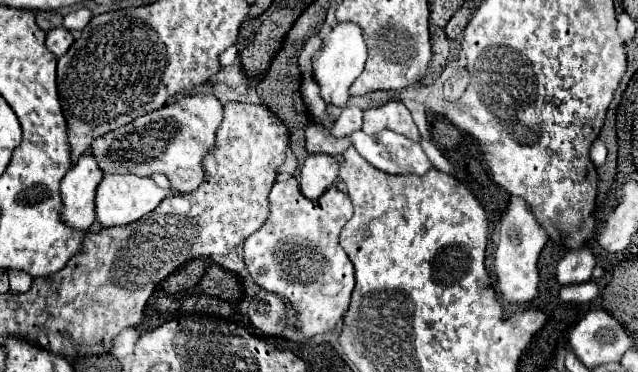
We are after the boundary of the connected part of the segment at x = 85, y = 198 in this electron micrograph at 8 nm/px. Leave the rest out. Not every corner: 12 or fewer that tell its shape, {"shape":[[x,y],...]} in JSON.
{"shape":[[82,155],[60,185],[64,225],[94,225],[102,171]]}

